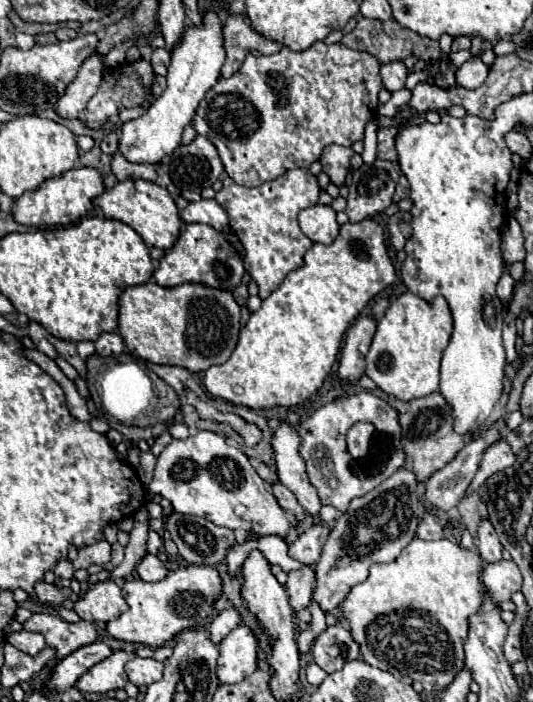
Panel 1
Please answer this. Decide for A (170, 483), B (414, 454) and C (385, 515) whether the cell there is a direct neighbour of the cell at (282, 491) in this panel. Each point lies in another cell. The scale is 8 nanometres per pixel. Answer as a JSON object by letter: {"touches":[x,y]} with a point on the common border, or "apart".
{"A":{"touches":[275,498]},"B":"apart","C":"apart"}

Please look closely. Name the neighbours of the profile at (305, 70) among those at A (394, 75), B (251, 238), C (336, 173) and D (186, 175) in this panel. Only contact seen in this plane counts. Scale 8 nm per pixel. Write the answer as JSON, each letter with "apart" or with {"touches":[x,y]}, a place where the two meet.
{"A":{"touches":[380,75]},"B":{"touches":[263,181]},"C":{"touches":[332,144]},"D":{"touches":[217,151]}}

